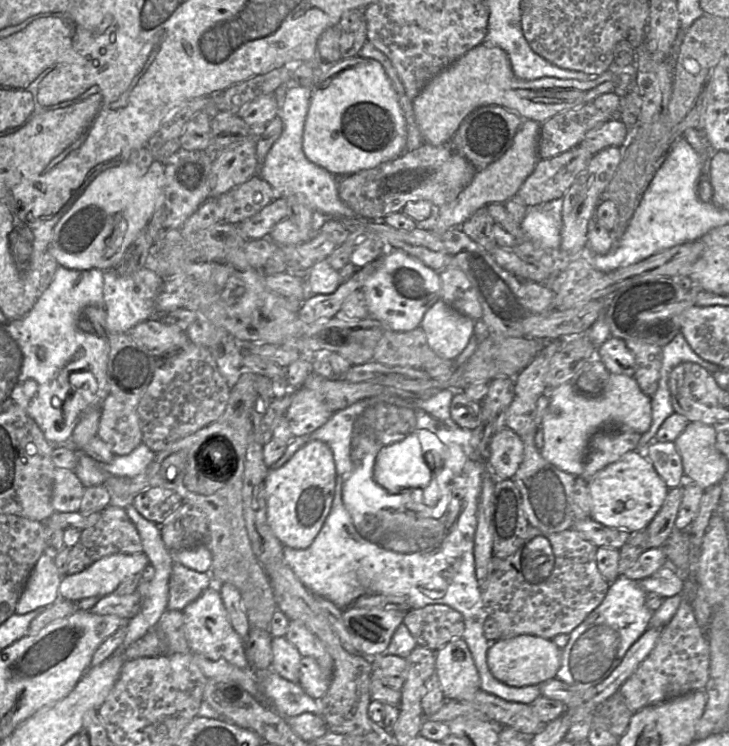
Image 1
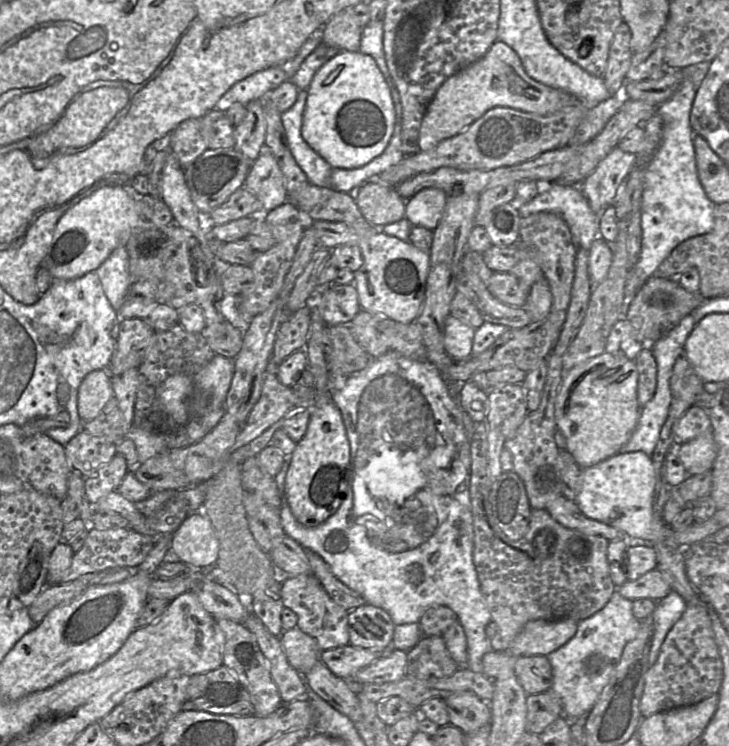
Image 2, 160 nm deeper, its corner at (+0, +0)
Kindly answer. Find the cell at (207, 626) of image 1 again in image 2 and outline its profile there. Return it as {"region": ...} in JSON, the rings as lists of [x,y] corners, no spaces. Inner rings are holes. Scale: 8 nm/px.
{"region":[[[216,619],[225,635],[223,647],[223,665],[230,669],[251,695],[255,716],[265,717],[273,713],[282,704],[276,683],[274,682],[270,665],[262,653],[255,635],[241,622],[229,619]]]}

